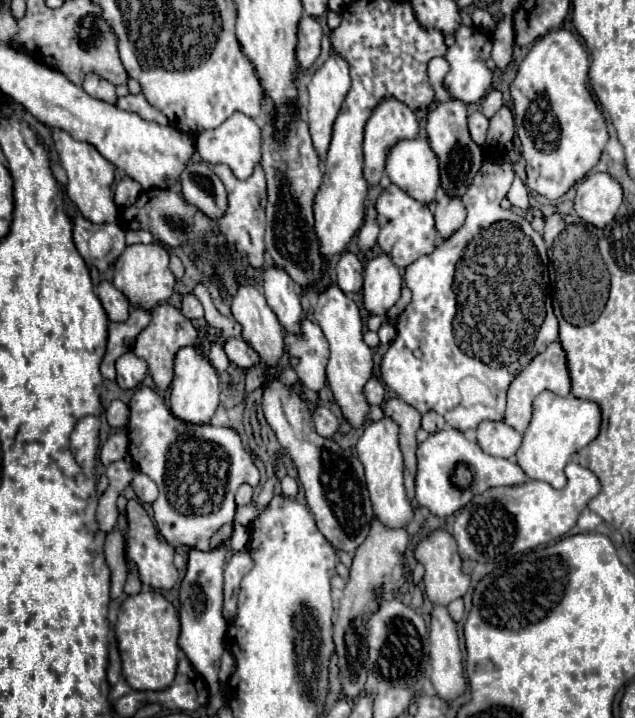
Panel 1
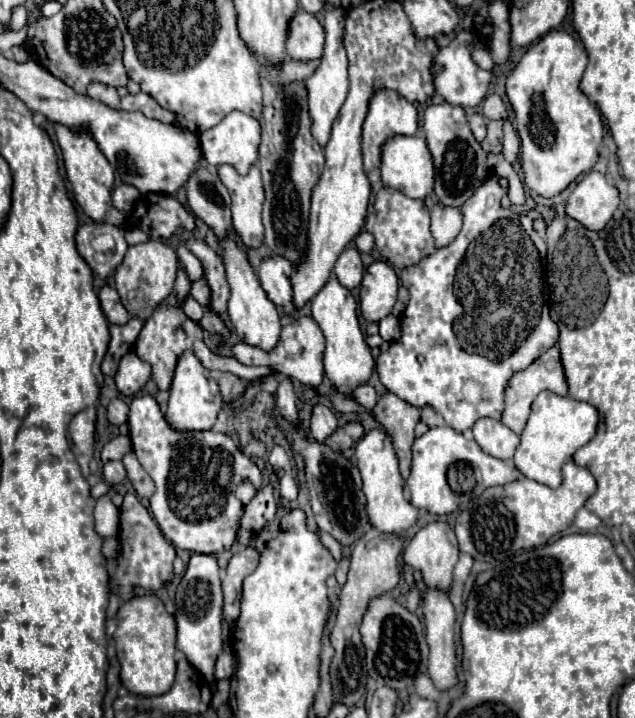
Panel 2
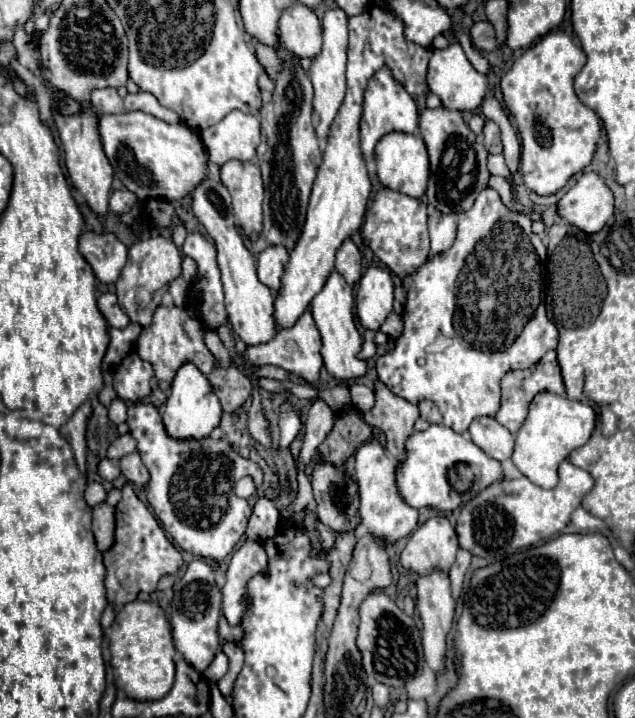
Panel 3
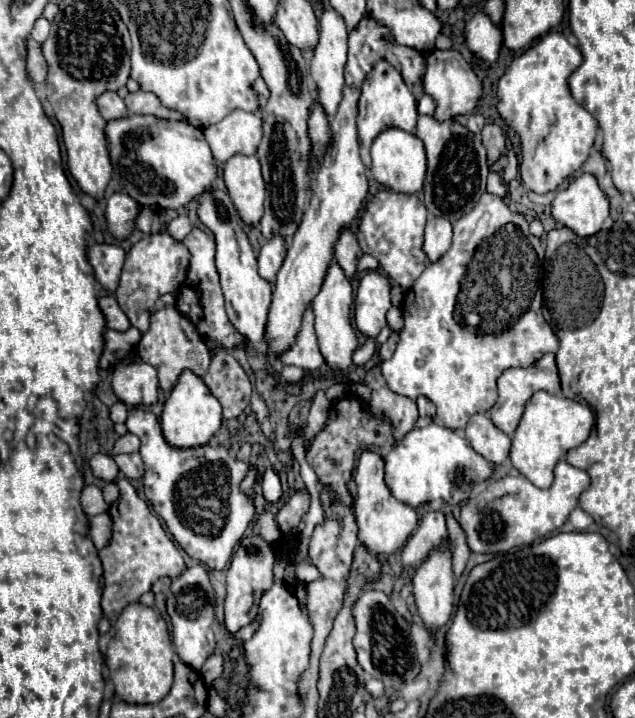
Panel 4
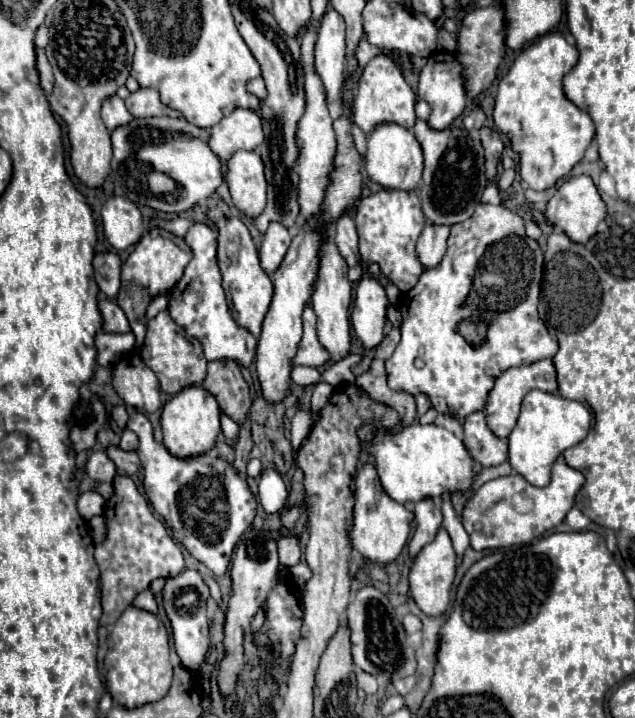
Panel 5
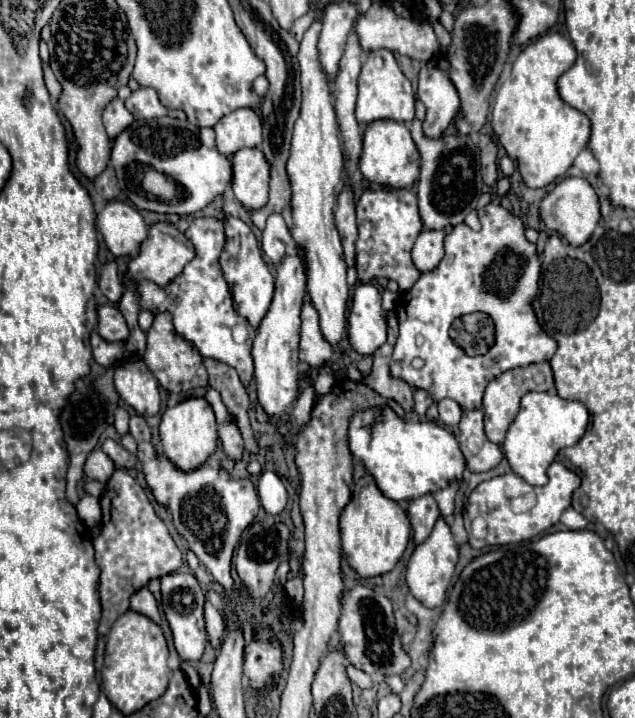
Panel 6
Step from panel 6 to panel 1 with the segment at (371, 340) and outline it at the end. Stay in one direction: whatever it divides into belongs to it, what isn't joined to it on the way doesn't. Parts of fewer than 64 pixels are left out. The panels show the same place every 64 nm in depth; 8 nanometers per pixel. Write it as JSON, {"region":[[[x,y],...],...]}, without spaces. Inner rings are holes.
{"region":[[[380,254],[378,258],[370,260],[364,270],[364,308],[370,314],[384,316],[400,298],[402,276],[398,268],[392,264],[388,254]]]}

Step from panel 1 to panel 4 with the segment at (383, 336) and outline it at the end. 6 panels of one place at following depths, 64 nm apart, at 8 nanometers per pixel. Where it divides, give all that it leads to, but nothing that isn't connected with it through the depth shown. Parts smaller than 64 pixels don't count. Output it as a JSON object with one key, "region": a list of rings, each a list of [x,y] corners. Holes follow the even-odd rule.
{"region":[[[394,306],[388,310],[388,314],[386,314],[386,320],[388,320],[388,326],[390,326],[394,332],[400,332],[400,330],[402,330],[402,326],[404,326],[400,310],[398,310],[398,308],[394,308]]]}

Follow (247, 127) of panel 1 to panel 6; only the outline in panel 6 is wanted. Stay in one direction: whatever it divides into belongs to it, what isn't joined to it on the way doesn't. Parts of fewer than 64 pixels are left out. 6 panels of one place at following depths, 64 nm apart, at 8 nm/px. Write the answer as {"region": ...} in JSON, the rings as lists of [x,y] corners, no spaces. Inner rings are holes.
{"region":[[[238,108],[226,114],[216,126],[218,150],[232,156],[240,148],[254,148],[262,144],[262,122],[252,108]]]}

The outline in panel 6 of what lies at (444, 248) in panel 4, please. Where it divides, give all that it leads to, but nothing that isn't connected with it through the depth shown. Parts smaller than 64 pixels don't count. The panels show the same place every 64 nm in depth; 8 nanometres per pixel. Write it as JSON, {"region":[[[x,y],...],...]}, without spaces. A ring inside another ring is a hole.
{"region":[[[422,230],[414,248],[412,262],[418,272],[430,272],[444,258],[444,232],[442,230]]]}

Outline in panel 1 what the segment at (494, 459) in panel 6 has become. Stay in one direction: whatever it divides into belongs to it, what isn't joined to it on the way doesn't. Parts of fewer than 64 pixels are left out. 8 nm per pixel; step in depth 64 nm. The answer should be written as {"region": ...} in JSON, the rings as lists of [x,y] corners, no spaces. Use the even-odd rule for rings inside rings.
{"region":[[[484,420],[476,428],[476,440],[480,448],[490,456],[512,458],[522,442],[522,436],[504,422]]]}

